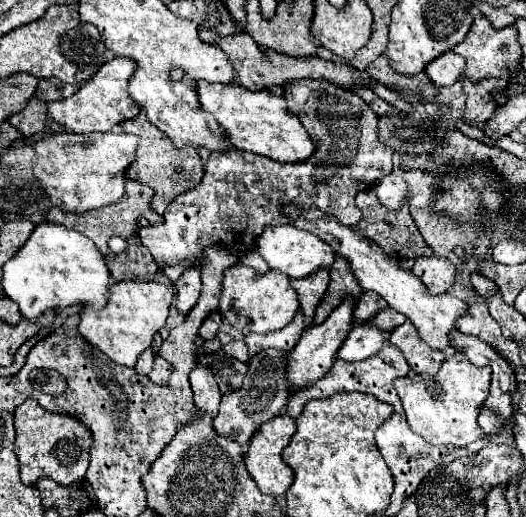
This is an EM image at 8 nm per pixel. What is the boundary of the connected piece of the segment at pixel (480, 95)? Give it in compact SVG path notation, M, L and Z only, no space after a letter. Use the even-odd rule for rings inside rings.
M462 81L462 85L468 95L468 101L460 119L470 125L480 125L488 121L494 109L498 107L494 105L494 101L490 101L490 93L494 93L494 89L506 89L506 85L510 83L508 81L480 81L478 85L470 85L470 81Z

